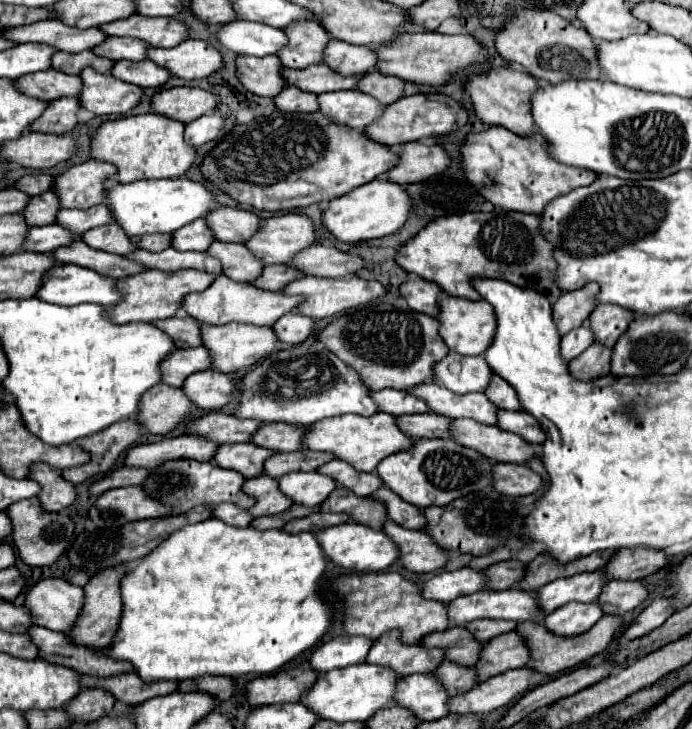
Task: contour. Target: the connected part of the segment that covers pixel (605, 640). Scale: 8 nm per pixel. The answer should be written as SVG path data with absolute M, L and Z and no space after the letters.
M603 616L599 622L595 622L595 626L591 630L587 630L581 636L555 636L551 632L545 630L543 624L533 624L533 622L519 622L517 624L517 632L519 636L525 640L531 660L525 664L525 668L537 672L537 674L545 674L545 676L555 676L561 674L563 670L575 668L577 664L593 658L595 654L605 652L605 648L609 646L609 642L613 640L613 636L617 634L617 630L623 626L623 618L619 616Z

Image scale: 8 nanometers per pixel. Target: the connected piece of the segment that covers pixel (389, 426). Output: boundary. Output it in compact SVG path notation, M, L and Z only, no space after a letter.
M379 412L373 416L357 416L357 414L345 414L339 418L325 418L321 422L315 422L307 426L307 432L303 434L303 448L305 450L319 450L319 452L331 452L337 460L345 460L347 464L355 466L359 472L373 472L375 466L381 462L381 458L395 454L399 450L407 450L411 446L411 438L403 436L403 432L395 426L395 416Z

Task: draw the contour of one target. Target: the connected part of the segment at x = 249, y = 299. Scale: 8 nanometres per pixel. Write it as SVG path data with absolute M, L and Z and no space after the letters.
M219 274L213 284L199 292L199 294L187 294L181 302L181 308L191 318L199 320L201 324L229 324L229 322L243 322L243 324L255 324L255 326L271 326L275 318L281 318L283 314L295 310L303 298L299 296L285 296L281 292L265 292L251 284L235 282L227 278L225 274Z

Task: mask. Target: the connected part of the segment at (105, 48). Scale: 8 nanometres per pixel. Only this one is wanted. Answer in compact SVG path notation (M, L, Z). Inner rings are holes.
M107 36L99 46L93 46L91 52L111 58L111 60L145 60L145 50L149 46L135 38Z

